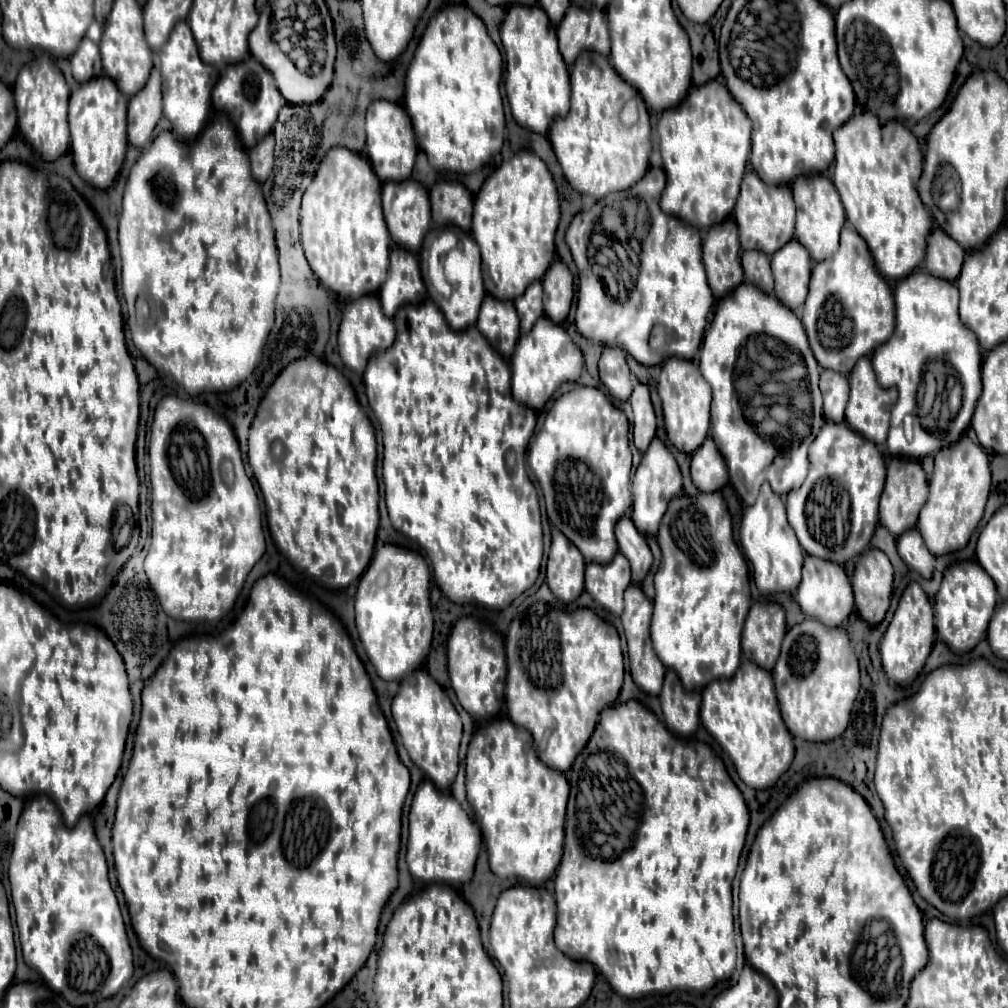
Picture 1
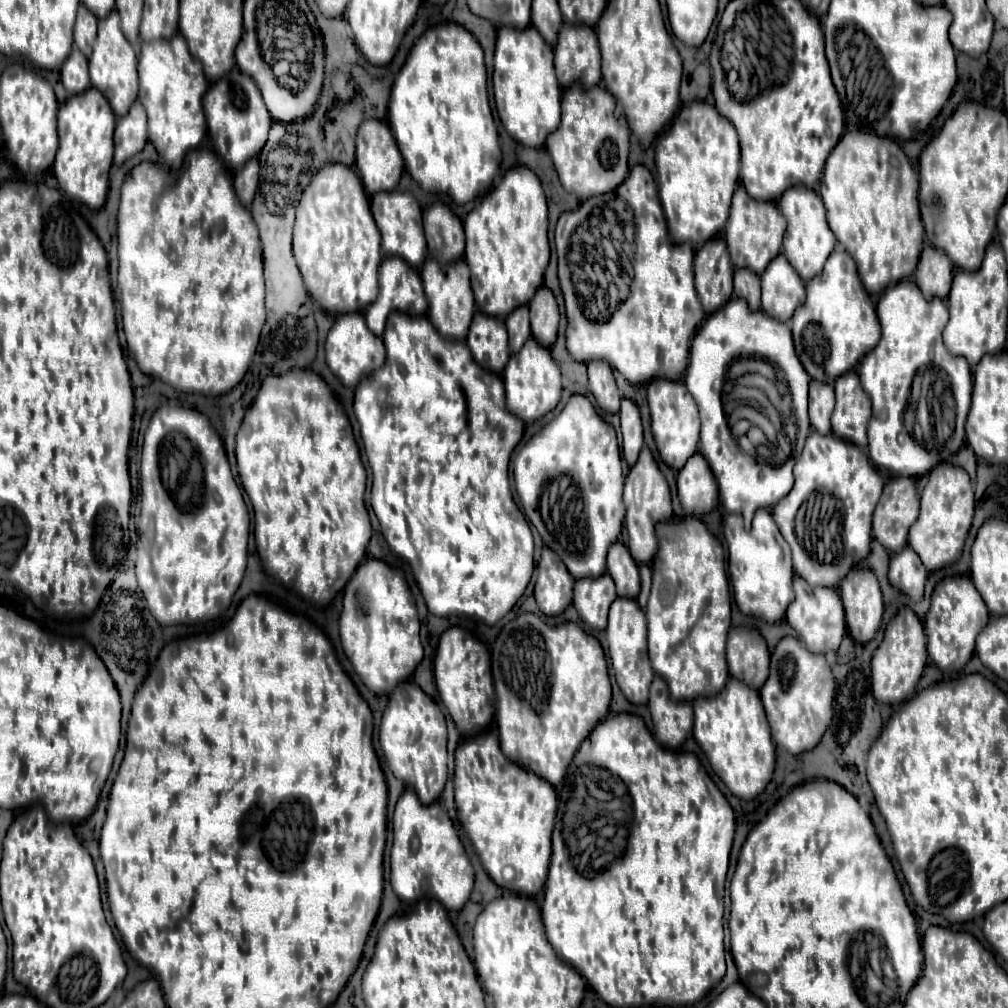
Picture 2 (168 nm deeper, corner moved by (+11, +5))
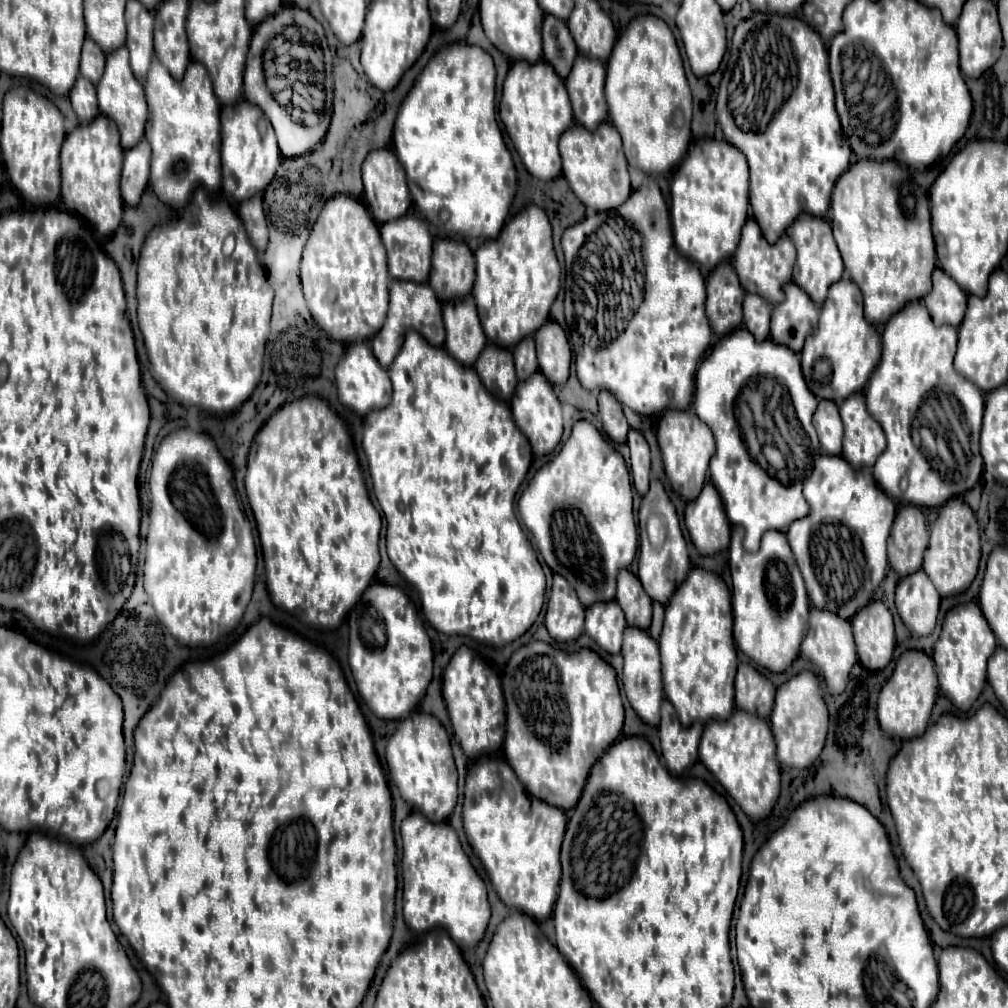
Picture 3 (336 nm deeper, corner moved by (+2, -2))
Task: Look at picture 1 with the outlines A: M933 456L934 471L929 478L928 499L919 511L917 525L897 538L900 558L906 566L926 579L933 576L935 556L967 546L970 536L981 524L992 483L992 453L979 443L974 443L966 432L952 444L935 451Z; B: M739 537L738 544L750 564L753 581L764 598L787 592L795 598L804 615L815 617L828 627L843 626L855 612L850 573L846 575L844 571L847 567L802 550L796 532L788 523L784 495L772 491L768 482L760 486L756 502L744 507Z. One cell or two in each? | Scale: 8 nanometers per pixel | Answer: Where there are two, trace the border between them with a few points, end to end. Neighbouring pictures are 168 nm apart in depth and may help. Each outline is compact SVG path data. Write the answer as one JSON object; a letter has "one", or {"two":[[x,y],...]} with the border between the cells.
{"A":{"two":[[916,526],[927,548],[934,556]]},"B":{"two":[[805,553],[802,558],[800,579],[792,595]]}}

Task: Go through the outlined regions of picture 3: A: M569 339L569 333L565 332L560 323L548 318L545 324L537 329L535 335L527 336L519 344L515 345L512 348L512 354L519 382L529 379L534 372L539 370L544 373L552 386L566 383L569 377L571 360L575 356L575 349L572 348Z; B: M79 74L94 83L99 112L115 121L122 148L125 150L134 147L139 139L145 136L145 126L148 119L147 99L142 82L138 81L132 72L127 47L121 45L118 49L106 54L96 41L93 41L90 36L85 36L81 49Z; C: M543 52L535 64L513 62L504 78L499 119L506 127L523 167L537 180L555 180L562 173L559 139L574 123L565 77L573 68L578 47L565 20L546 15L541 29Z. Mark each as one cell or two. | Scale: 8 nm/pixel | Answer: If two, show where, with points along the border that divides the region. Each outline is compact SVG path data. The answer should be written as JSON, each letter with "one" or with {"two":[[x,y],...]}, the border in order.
{"A":{"two":[[534,335],[536,360],[539,369]]},"B":{"two":[[107,54],[102,74],[95,85]]},"C":{"two":[[541,58],[553,68],[564,80]]}}

